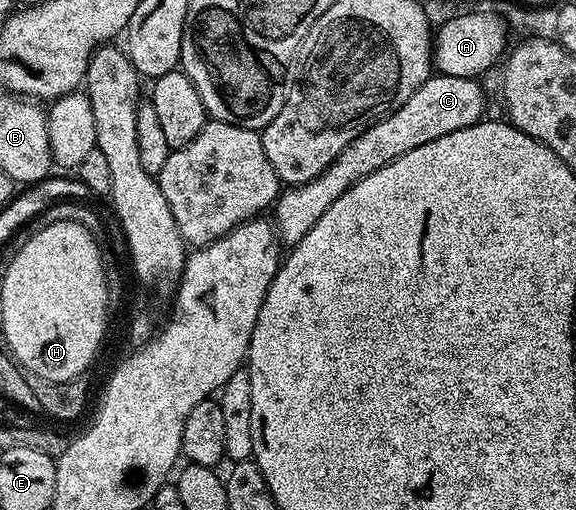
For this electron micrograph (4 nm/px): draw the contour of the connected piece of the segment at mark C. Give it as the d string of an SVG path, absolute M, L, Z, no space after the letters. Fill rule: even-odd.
M432 74L393 114L381 118L369 130L362 132L328 168L324 168L317 178L304 184L296 184L280 191L279 199L273 205L273 223L282 243L294 246L317 226L317 218L352 188L361 178L381 170L393 158L401 158L401 154L409 154L409 150L417 150L417 146L425 146L425 142L433 142L433 138L445 138L445 134L453 134L453 130L461 130L465 126L473 126L484 119L489 96L484 85L478 79L469 76L444 76Z

